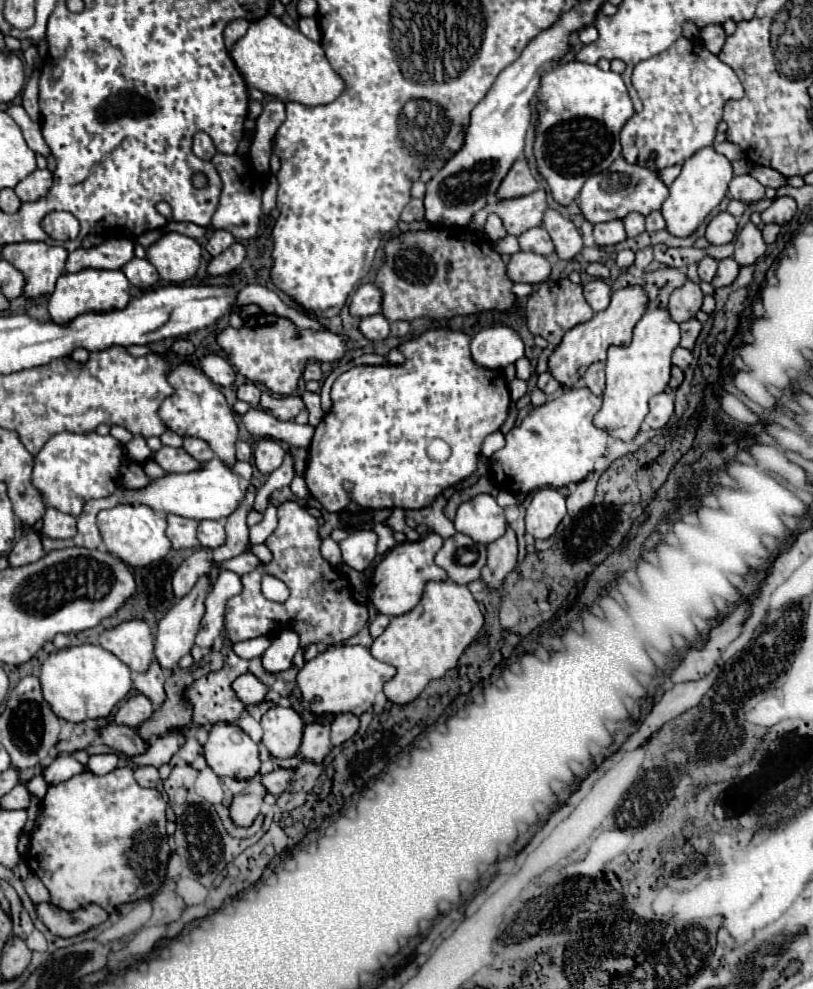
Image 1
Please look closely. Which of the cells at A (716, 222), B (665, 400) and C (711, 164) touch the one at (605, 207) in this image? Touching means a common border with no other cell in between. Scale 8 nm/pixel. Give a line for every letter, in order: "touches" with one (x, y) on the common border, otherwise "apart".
A: apart
B: apart
C: touches (666, 198)

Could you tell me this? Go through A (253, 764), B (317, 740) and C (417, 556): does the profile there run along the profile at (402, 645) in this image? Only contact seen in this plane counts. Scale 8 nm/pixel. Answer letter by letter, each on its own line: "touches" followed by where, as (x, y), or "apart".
A: apart
B: apart
C: touches (420, 597)

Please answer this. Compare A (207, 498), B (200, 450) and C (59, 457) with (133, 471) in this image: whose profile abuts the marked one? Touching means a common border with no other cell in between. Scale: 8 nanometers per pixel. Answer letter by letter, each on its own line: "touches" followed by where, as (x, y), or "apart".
A: touches (140, 489)
B: apart
C: touches (119, 473)

